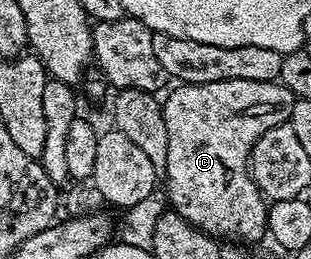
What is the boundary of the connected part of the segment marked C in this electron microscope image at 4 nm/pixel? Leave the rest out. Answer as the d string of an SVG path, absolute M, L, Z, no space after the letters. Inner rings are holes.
M211 81L183 83L174 88L163 99L163 117L167 121L167 169L163 187L168 194L168 206L191 221L191 225L218 240L242 239L245 243L264 240L269 225L269 208L249 173L249 157L255 141L259 141L267 129L290 122L295 102L293 91L280 81Z

